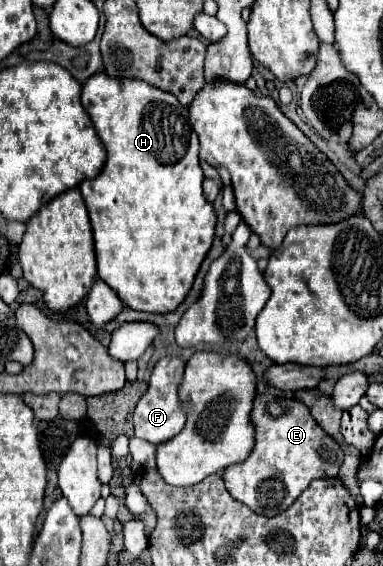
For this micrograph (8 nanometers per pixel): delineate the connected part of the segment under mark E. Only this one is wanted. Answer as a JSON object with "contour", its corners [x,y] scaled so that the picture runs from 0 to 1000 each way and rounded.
{"contour":[[[681,696],[661,707],[650,739],[666,756],[666,788],[645,813],[582,830],[582,852],[598,873],[645,890],[661,905],[718,912],[749,901],[817,848],[885,837],[896,795],[822,746],[791,710],[770,703],[723,703],[718,710],[718,700]]]}

